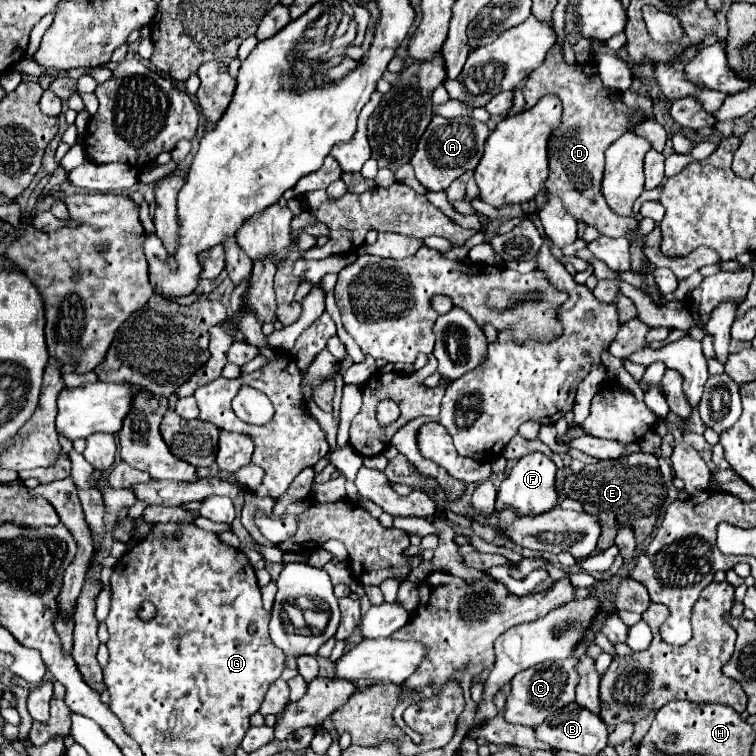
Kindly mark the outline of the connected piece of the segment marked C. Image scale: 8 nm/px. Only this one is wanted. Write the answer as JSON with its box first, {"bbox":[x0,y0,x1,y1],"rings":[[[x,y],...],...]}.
{"bbox":[504,658,580,726],"rings":[[[566,658],[564,664],[554,672],[554,666],[550,662],[546,664],[536,664],[512,678],[512,690],[506,700],[506,710],[504,718],[512,724],[522,724],[522,726],[532,726],[542,724],[542,720],[554,712],[564,708],[566,704],[574,702],[574,692],[580,682],[580,674],[576,672],[576,666],[580,664],[578,658]]]}

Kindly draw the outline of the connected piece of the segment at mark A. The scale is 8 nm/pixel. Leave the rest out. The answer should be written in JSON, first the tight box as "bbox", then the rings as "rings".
{"bbox":[410,116,488,190],"rings":[[[434,116],[432,122],[428,124],[426,132],[422,134],[418,142],[418,150],[412,156],[410,164],[414,166],[418,182],[426,190],[446,190],[456,178],[460,178],[466,172],[472,172],[478,164],[478,160],[484,154],[484,142],[488,138],[488,126],[474,120],[472,116],[460,116],[460,118],[444,118],[444,116]]]}

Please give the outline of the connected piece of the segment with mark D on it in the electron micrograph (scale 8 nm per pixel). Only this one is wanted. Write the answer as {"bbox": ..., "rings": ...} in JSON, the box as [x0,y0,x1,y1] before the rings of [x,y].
{"bbox":[524,44,646,238],"rings":[[[558,44],[546,54],[542,66],[528,76],[528,82],[524,86],[526,108],[536,104],[536,100],[548,92],[560,96],[564,104],[564,120],[562,128],[558,128],[558,132],[554,132],[554,136],[550,138],[550,176],[544,182],[546,190],[552,196],[558,196],[564,202],[568,214],[574,216],[578,222],[594,224],[600,234],[612,238],[624,236],[626,228],[634,228],[634,220],[614,214],[602,198],[600,188],[604,174],[604,152],[614,140],[618,140],[626,132],[630,118],[640,122],[646,120],[646,114],[632,112],[622,102],[620,92],[604,88],[602,80],[598,80],[596,62],[584,66],[568,66],[562,60],[562,48]]]}

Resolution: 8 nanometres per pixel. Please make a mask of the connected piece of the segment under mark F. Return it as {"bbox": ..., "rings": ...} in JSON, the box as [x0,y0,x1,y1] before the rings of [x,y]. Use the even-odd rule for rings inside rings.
{"bbox":[496,452,556,514],"rings":[[[530,452],[522,456],[510,470],[510,476],[500,484],[498,498],[496,498],[496,510],[504,506],[512,506],[516,512],[522,514],[538,514],[548,512],[556,506],[556,490],[554,490],[554,476],[556,476],[556,464],[544,456],[542,452]]]}

